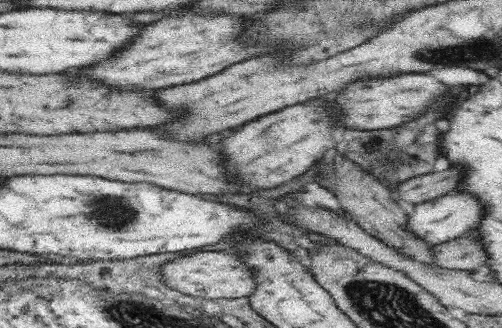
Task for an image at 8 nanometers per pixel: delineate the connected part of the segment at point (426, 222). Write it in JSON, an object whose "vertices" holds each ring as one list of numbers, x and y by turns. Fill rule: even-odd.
{"vertices":[[449,194,449,196,437,197,416,205,414,213,408,217,407,226,419,238,438,245,463,237,463,232,469,232,479,224,481,216,483,216,483,208,471,194,455,194,455,196]]}

